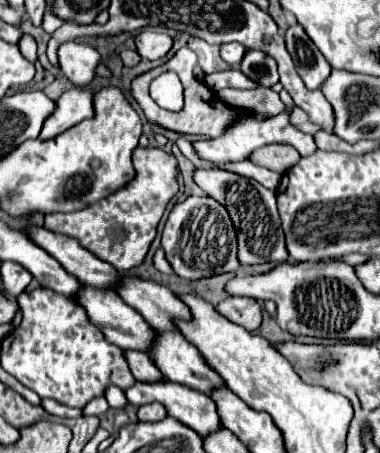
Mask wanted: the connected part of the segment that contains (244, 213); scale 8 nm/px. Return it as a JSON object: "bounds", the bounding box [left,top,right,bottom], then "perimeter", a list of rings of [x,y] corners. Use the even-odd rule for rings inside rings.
{"bounds":[194,168,288,266],"perimeter":[[[198,168],[194,172],[194,182],[216,202],[222,202],[228,208],[230,218],[238,236],[238,260],[242,266],[248,264],[264,264],[264,262],[284,262],[288,258],[288,250],[284,244],[284,232],[280,224],[280,216],[276,210],[276,194],[252,178],[244,178],[240,174],[228,170],[204,170]]]}

